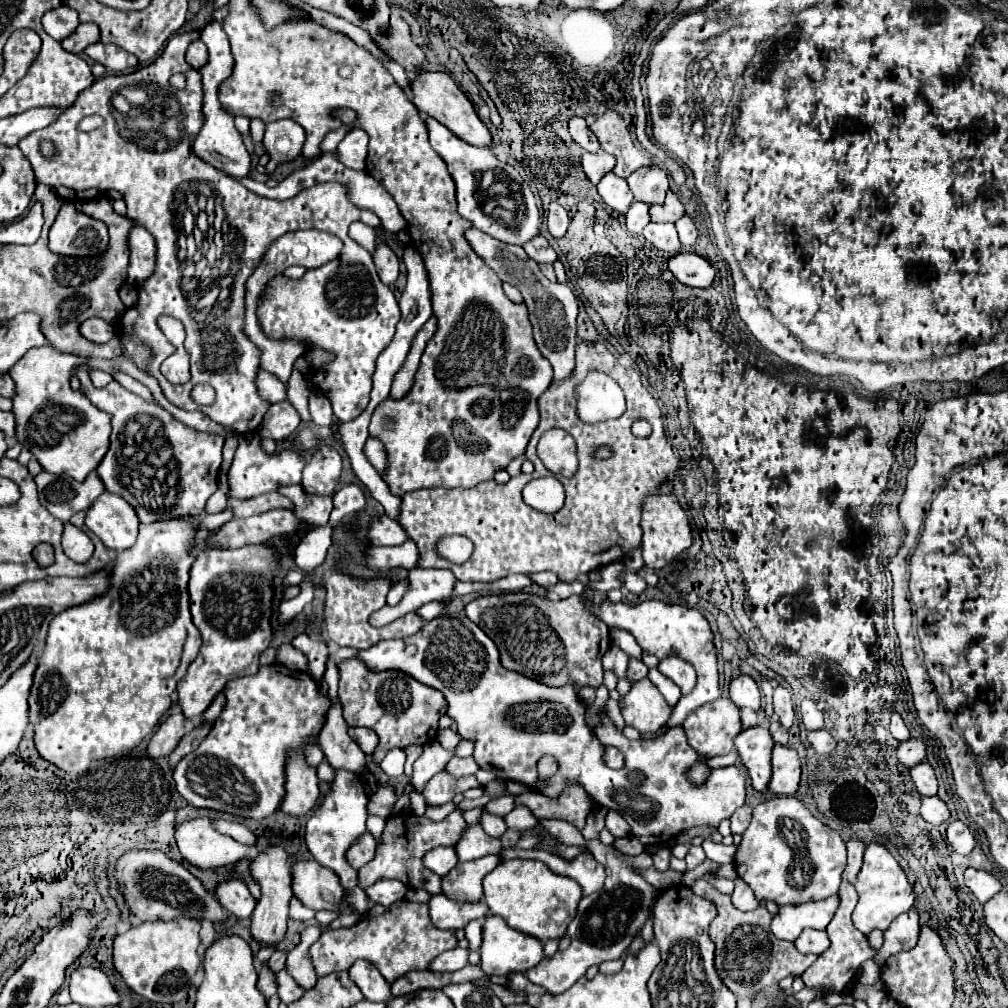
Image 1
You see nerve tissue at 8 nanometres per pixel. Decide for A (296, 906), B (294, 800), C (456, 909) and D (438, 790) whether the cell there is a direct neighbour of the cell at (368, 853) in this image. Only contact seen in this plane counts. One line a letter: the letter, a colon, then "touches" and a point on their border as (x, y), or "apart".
A: apart
B: apart
C: apart
D: apart

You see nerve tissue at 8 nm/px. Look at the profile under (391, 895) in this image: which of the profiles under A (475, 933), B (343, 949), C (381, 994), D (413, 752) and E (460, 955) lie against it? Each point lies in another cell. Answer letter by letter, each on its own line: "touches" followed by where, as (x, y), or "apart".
A: apart
B: touches (389, 905)
C: apart
D: apart
E: apart

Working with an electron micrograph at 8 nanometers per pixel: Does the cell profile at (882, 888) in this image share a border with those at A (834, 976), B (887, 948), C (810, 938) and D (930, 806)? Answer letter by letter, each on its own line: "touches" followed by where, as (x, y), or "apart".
A: touches (853, 910)
B: touches (896, 917)
C: apart
D: apart

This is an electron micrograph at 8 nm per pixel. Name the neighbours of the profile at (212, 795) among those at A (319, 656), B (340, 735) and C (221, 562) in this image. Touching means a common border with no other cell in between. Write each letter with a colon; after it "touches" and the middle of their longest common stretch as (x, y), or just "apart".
A: touches (314, 678)
B: touches (321, 731)
C: touches (240, 677)

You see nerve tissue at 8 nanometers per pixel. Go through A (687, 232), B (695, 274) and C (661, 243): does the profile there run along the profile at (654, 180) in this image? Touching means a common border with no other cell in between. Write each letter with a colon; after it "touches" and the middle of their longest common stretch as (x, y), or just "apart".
A: apart
B: apart
C: apart

